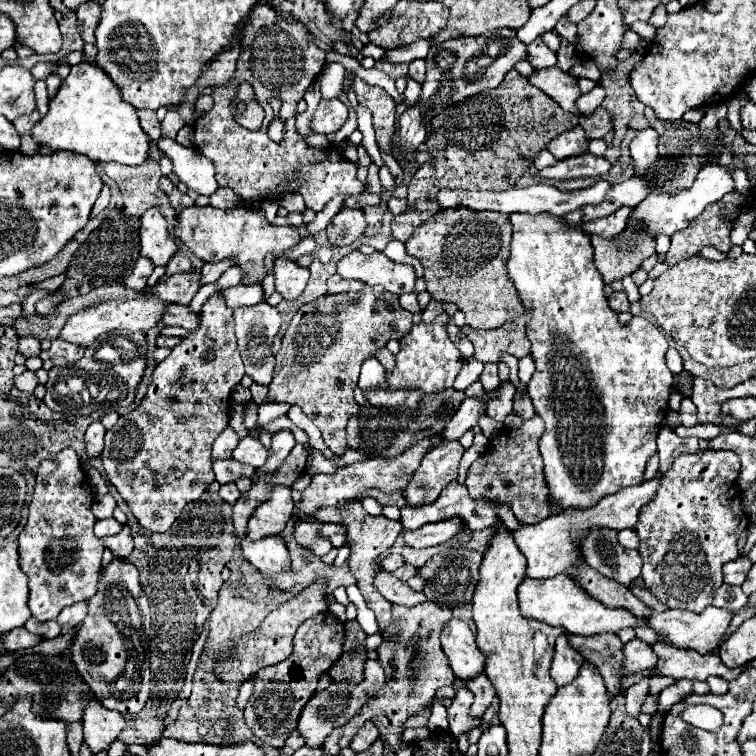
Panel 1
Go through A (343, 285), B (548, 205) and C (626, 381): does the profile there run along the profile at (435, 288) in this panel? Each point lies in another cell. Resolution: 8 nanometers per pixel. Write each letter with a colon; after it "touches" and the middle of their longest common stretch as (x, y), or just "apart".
A: apart
B: touches (475, 210)
C: touches (507, 268)

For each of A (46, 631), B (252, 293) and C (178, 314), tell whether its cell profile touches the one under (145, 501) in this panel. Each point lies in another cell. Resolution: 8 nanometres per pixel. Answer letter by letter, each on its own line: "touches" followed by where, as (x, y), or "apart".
A: apart
B: touches (225, 301)
C: touches (199, 323)

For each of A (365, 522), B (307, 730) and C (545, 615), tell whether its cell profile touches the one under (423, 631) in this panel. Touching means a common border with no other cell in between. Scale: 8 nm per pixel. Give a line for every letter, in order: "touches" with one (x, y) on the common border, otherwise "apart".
A: touches (394, 624)
B: touches (365, 702)
C: apart

